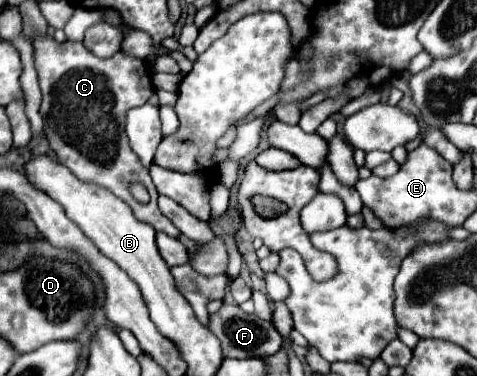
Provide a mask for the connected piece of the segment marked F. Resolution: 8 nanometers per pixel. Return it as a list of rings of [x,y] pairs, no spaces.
[[[222,304],[218,312],[210,314],[210,330],[218,336],[224,358],[266,358],[276,354],[282,346],[282,336],[272,322],[258,318],[256,314],[246,314],[236,304]]]

